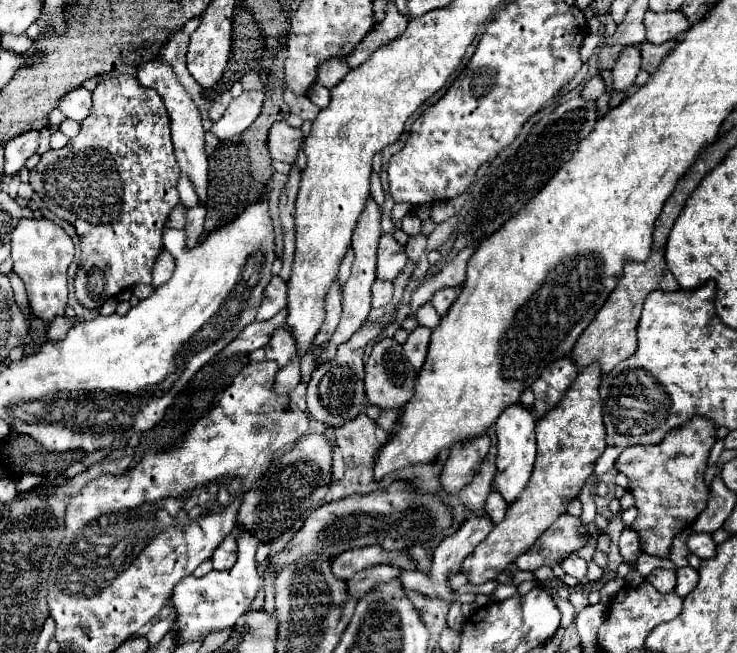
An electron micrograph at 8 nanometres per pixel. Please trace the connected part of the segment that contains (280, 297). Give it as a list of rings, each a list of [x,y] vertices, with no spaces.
[[[273,277],[271,283],[265,287],[265,293],[263,293],[263,303],[257,311],[257,321],[265,321],[265,319],[271,319],[275,313],[279,313],[283,307],[287,305],[287,285],[281,277]]]

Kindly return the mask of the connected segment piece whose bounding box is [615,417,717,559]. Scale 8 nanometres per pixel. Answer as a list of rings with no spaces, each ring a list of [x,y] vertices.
[[[689,419],[683,427],[669,431],[657,445],[627,447],[615,461],[615,469],[629,479],[629,493],[635,497],[637,517],[631,529],[639,535],[641,551],[667,559],[675,535],[691,527],[707,505],[709,489],[703,481],[709,451],[717,439],[717,425],[709,419]]]

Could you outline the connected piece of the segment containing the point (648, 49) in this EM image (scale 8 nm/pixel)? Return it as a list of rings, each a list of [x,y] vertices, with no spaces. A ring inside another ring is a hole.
[[[645,41],[641,44],[641,67],[647,73],[653,73],[657,69],[657,65],[663,61],[663,57],[667,55],[667,51],[671,51],[675,47],[675,41],[668,41],[661,45],[655,45]]]

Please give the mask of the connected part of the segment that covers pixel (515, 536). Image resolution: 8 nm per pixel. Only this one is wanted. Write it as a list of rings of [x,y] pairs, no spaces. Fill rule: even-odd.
[[[583,367],[565,391],[563,401],[537,421],[537,459],[533,475],[521,497],[509,505],[505,519],[497,523],[489,537],[485,537],[483,543],[479,543],[477,549],[463,561],[463,573],[471,583],[497,579],[497,575],[505,571],[515,557],[525,553],[553,525],[553,521],[567,511],[569,501],[579,495],[587,477],[593,473],[599,455],[605,451],[599,383],[599,367]]]

